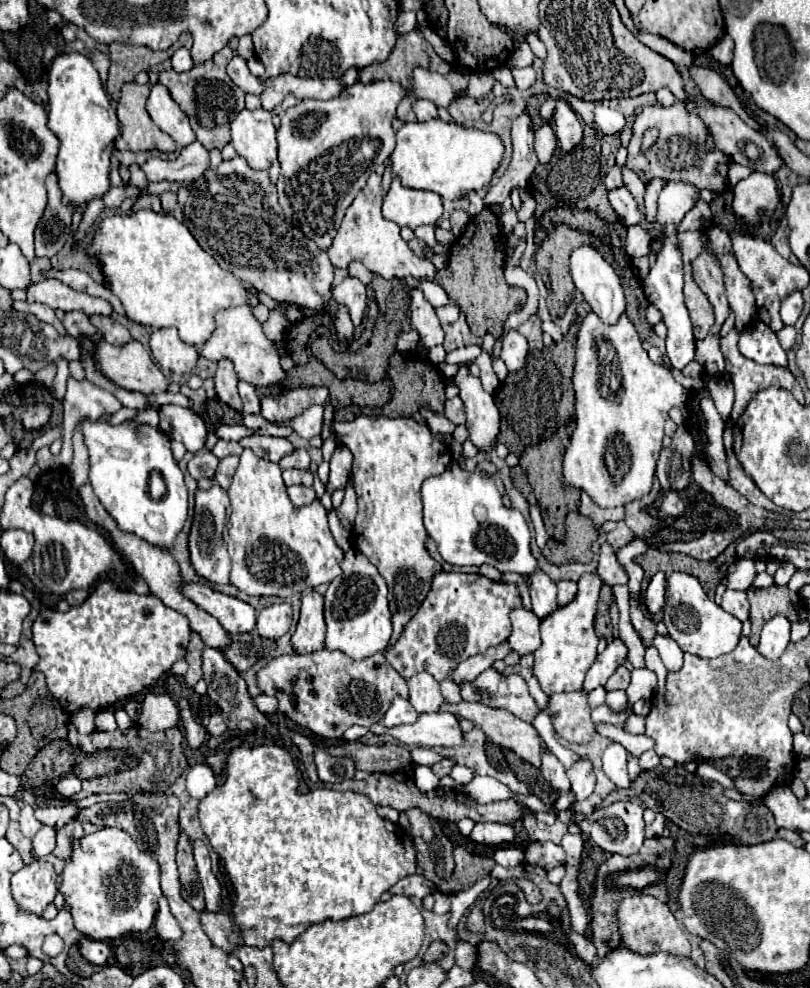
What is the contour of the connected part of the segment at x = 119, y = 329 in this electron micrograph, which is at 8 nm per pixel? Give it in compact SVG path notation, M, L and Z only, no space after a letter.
M92 315L90 323L98 329L98 333L112 345L124 345L130 341L130 333L124 325L116 323L112 317L102 317L102 315Z

